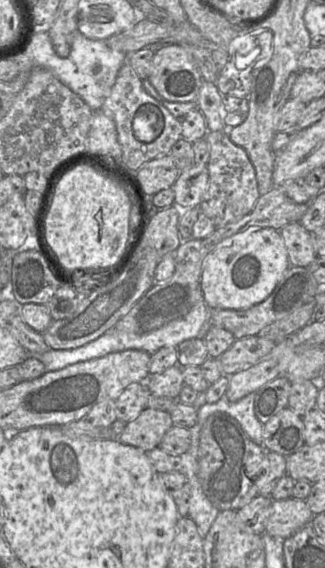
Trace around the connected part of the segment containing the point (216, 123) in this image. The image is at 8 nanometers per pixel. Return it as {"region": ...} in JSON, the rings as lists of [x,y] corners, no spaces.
{"region":[[[203,81],[195,102],[205,118],[208,132],[228,129],[224,123],[223,98],[215,83]]]}

